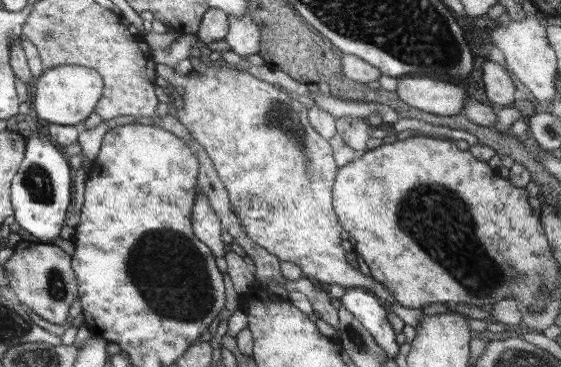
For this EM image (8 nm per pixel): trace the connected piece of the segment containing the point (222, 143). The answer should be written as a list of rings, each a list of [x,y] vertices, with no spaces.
[[[215,62],[215,65],[204,66],[197,65],[192,68],[187,76],[174,74],[174,79],[176,80],[176,85],[182,87],[185,91],[184,96],[182,96],[182,104],[180,104],[180,109],[178,110],[178,118],[187,127],[190,133],[198,143],[203,145],[203,148],[209,153],[209,156],[214,159],[216,169],[218,170],[219,176],[222,181],[226,183],[226,191],[229,195],[230,205],[232,206],[232,211],[236,214],[236,217],[240,220],[244,231],[248,234],[248,237],[260,247],[263,247],[268,253],[275,255],[281,262],[292,262],[301,269],[302,276],[313,279],[319,284],[327,283],[332,285],[340,285],[340,287],[345,288],[362,288],[367,290],[370,294],[374,294],[376,297],[382,298],[384,303],[387,303],[389,308],[395,308],[397,311],[398,303],[396,303],[394,297],[389,291],[386,291],[385,287],[382,287],[380,283],[376,282],[374,278],[366,276],[358,269],[350,267],[346,261],[344,261],[344,251],[340,247],[340,233],[342,233],[342,225],[338,225],[338,217],[334,210],[332,187],[334,181],[337,177],[337,167],[334,163],[332,157],[331,145],[328,141],[321,137],[317,131],[312,131],[313,126],[308,125],[308,120],[306,119],[306,109],[304,109],[304,104],[300,105],[296,99],[290,99],[288,95],[280,93],[278,89],[274,89],[272,84],[264,83],[264,81],[258,80],[252,74],[248,72],[238,72],[238,70],[230,70],[227,68],[228,63],[223,65]]]

